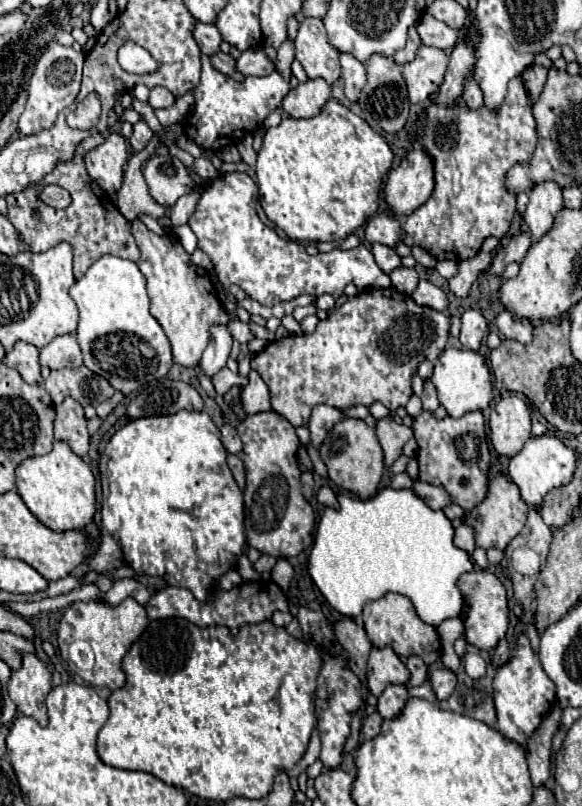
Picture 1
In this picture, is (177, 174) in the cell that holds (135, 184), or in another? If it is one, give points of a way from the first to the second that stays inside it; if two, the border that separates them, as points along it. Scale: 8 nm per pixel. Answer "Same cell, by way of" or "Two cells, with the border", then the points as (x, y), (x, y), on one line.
Two cells, with the border (163, 150), (150, 156), (144, 162), (142, 172), (151, 197), (159, 205), (167, 209)

